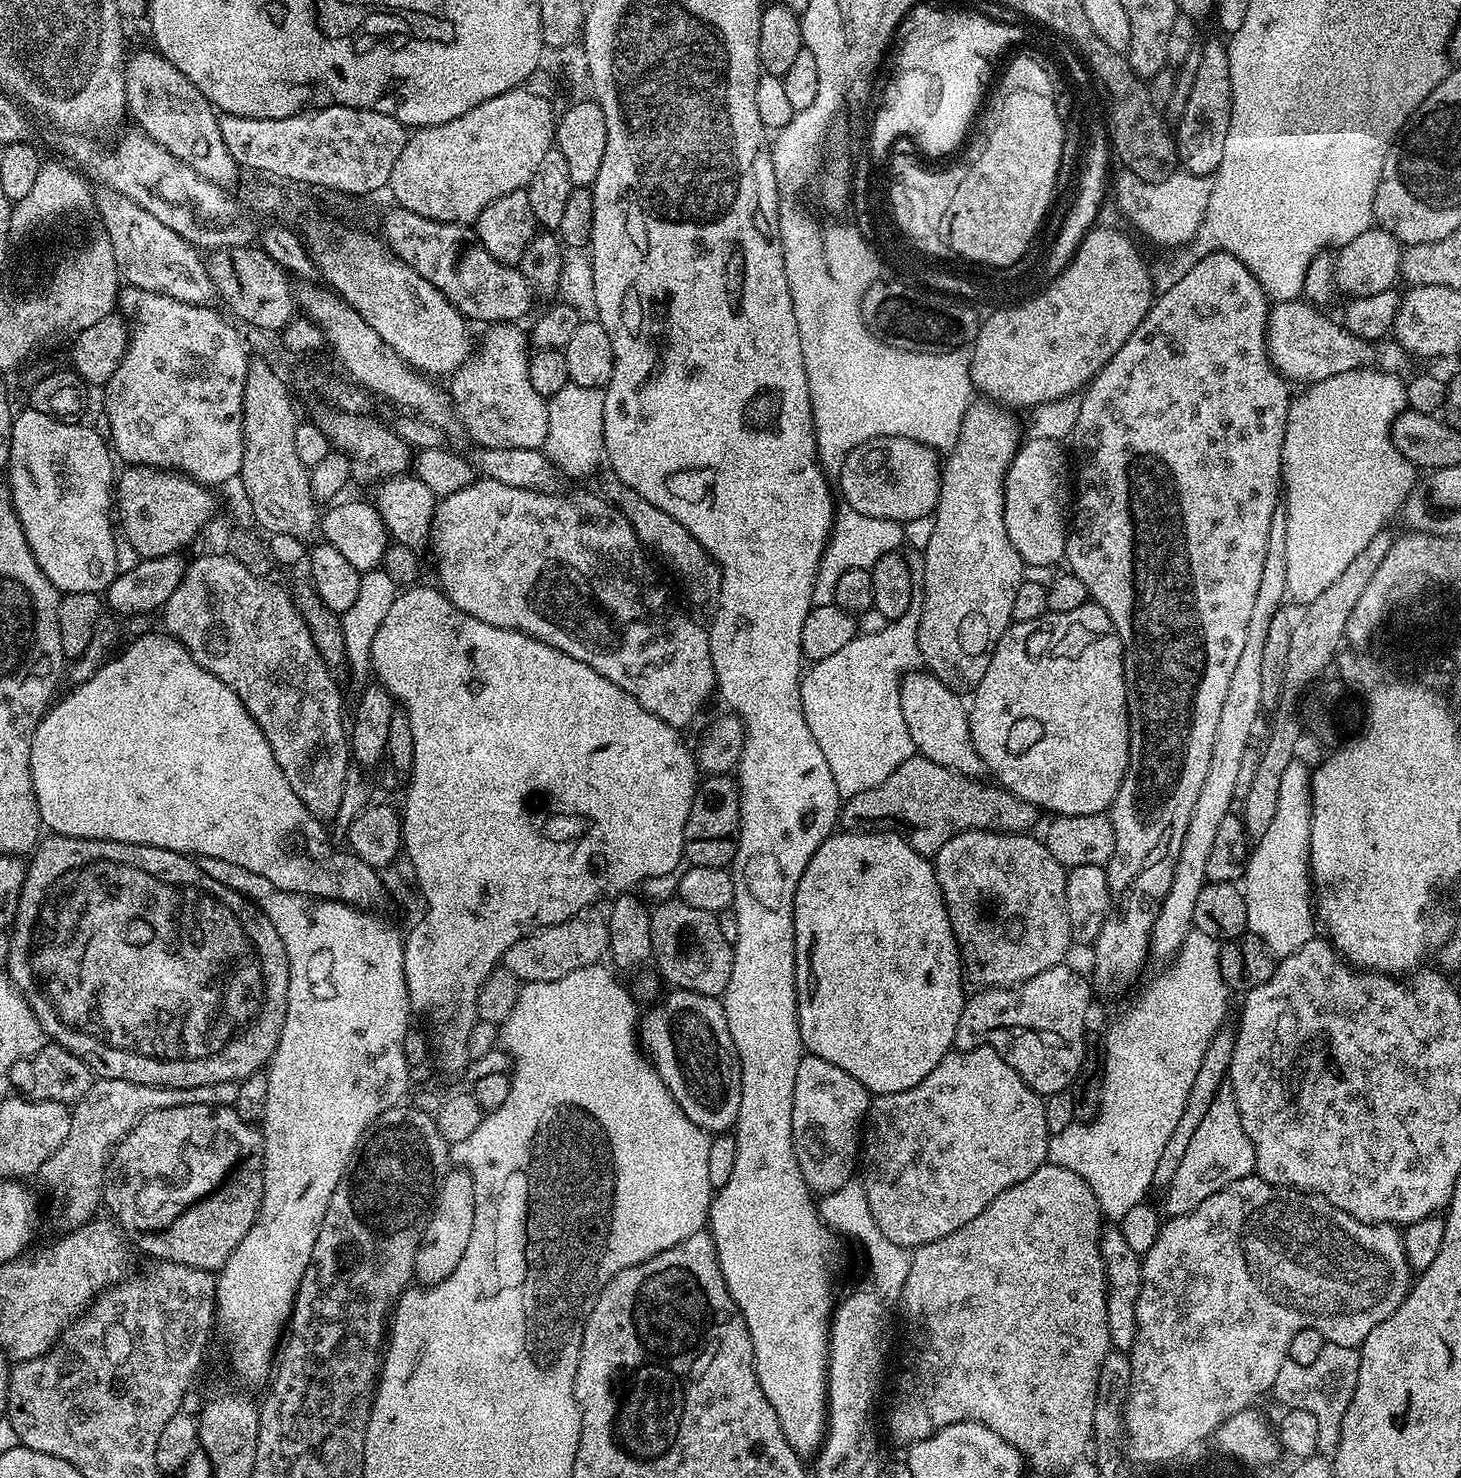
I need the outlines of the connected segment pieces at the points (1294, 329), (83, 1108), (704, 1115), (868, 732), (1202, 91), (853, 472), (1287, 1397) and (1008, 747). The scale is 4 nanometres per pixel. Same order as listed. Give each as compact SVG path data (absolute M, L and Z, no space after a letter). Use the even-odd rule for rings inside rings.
M1284 298L1271 305L1268 314L1268 356L1272 359L1272 365L1276 371L1289 382L1304 380L1303 382L1315 382L1325 380L1334 374L1342 374L1346 370L1354 370L1361 366L1368 366L1375 361L1380 371L1403 373L1403 368L1410 363L1409 357L1403 348L1395 342L1380 342L1373 347L1369 341L1358 338L1347 328L1336 324L1328 316L1323 316L1321 309L1317 305L1303 298Z
M95 1079L90 1090L82 1099L71 1107L70 1129L62 1146L51 1155L39 1168L36 1178L50 1191L54 1192L56 1199L61 1200L62 1210L58 1224L62 1230L72 1231L86 1225L99 1213L98 1208L103 1203L104 1185L106 1183L108 1161L111 1155L126 1134L145 1116L154 1110L173 1109L180 1105L226 1105L233 1107L237 1100L239 1085L237 1083L212 1083L210 1086L194 1088L154 1087L145 1083L129 1082L125 1079Z
M672 990L669 991L669 993L669 996L666 997L661 1004L658 1004L659 1002L653 1003L653 1008L650 1009L645 1016L643 1013L642 1019L638 1024L639 1043L642 1045L643 1051L650 1057L652 1067L655 1068L657 1074L662 1078L664 1085L670 1090L674 1102L678 1102L682 1114L686 1114L686 1118L690 1118L690 1122L694 1122L698 1127L703 1128L704 1131L709 1134L727 1133L729 1129L735 1125L736 1119L738 1118L738 1106L740 1105L740 1059L736 1056L736 1047L730 1038L730 1026L726 1022L724 1005L715 996L703 996L697 992Z
M912 554L907 557L912 571L912 601L910 610L902 614L902 618L885 623L885 628L877 632L857 634L853 640L846 642L842 650L830 654L830 658L822 658L811 665L812 669L803 673L800 682L800 701L802 714L806 718L806 726L810 726L810 734L814 734L814 742L822 746L822 754L830 766L830 774L834 774L834 782L838 786L841 797L847 798L854 794L862 794L866 790L874 790L902 762L906 762L914 754L910 730L906 730L906 718L902 718L902 702L900 701L900 681L905 675L921 663L920 647L916 631L920 625L922 602L924 601L924 557Z
M1223 43L1203 45L1202 62L1198 62L1198 74L1194 78L1194 86L1190 89L1186 110L1174 128L1176 154L1183 171L1200 176L1215 174L1222 162L1222 150L1226 147L1231 113L1232 87L1228 49Z
M873 436L849 452L838 477L843 503L870 518L907 522L932 516L940 497L942 460L937 449L905 436Z
M1325 1342L1315 1362L1310 1366L1298 1366L1298 1362L1287 1360L1278 1370L1278 1378L1272 1383L1272 1392L1285 1409L1297 1408L1306 1410L1306 1414L1314 1414L1314 1422L1318 1422L1318 1447L1323 1451L1335 1449L1342 1430L1342 1418L1350 1406L1350 1398L1354 1398L1354 1386L1358 1386L1359 1351L1350 1346L1338 1346Z
M1089 602L1078 606L1078 610L1047 611L1038 618L1030 618L1030 622L1009 624L1008 629L1002 634L998 646L994 646L994 658L990 658L990 666L986 666L986 674L982 674L982 682L978 682L976 691L971 693L968 725L970 726L970 738L974 742L974 750L978 750L978 758L982 758L985 769L990 776L992 772L991 779L999 787L1030 802L1038 810L1044 811L1045 808L1046 811L1052 812L1048 814L1056 816L1107 813L1122 786L1122 778L1126 774L1130 758L1128 687L1124 681L1124 647L1114 630L1114 622L1110 622L1110 614L1106 614L1106 610L1102 610L1102 606Z

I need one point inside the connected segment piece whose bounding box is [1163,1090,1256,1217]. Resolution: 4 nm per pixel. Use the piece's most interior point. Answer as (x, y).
(1219, 1153)

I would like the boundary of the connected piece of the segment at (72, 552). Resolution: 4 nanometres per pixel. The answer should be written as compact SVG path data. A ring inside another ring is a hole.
M31 406L25 407L25 412L17 411L12 421L12 441L10 442L10 458L6 469L6 483L12 494L12 505L16 511L18 522L26 534L26 542L46 578L60 593L65 592L95 592L97 594L107 593L109 586L116 581L118 567L116 568L116 536L114 531L114 471L112 472L112 460L114 452L110 447L109 441L96 433L95 427L87 428L80 422L69 422L64 418L47 416Z

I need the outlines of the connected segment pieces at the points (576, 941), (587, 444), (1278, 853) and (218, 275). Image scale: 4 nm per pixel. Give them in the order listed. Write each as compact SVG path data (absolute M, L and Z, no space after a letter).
M588 914L571 916L561 924L528 933L506 950L502 967L520 982L554 982L567 972L601 963L608 950L608 926L603 919L591 920L590 917Z
M569 382L562 386L548 401L548 425L546 426L546 438L542 445L542 451L551 464L555 464L557 473L568 476L577 476L584 480L599 470L600 464L605 463L604 455L604 393L598 388L587 388Z
M1294 762L1283 771L1274 819L1270 821L1270 826L1266 826L1266 834L1255 841L1242 877L1247 931L1264 940L1265 946L1276 958L1297 952L1314 936L1314 900L1310 895L1308 870L1308 839L1312 817L1310 768L1300 763Z
M217 248L207 253L206 263L210 278L216 287L217 297L221 301L224 299L223 307L229 313L232 311L231 315L237 321L245 320L256 328L279 333L297 315L296 293L289 273L279 268L274 258L267 256L263 248Z

